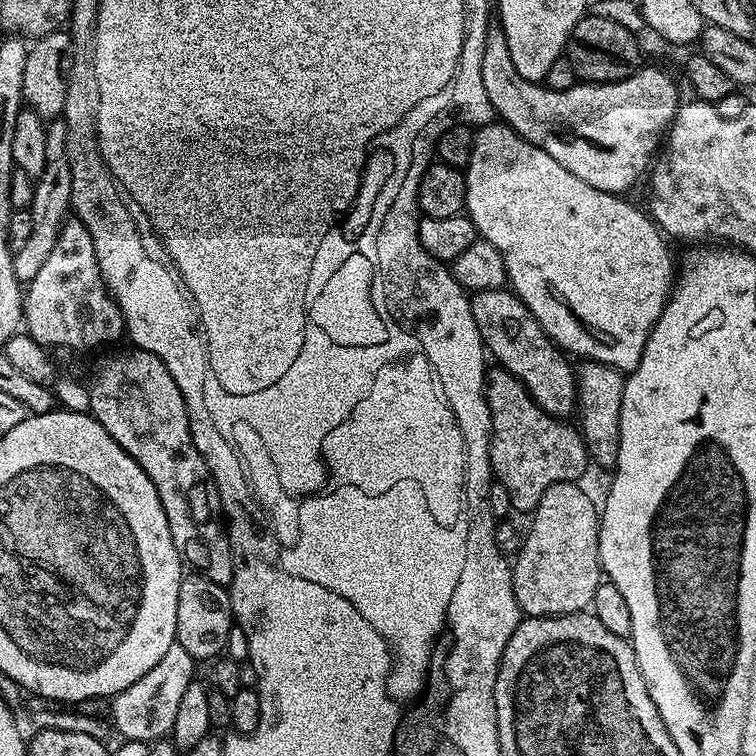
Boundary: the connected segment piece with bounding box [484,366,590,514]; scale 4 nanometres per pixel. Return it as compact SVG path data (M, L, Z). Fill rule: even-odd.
M499 366L493 369L487 373L484 389L492 419L492 438L488 446L492 476L506 486L517 513L531 514L550 486L581 479L579 476L590 468L588 445L579 427L572 425L571 428L567 419L542 411L525 384L514 378L514 374Z

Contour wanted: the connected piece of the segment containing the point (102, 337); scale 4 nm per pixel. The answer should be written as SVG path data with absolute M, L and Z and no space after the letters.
M69 218L65 220L58 234L58 242L54 242L54 250L50 250L50 258L42 265L42 270L27 281L24 293L24 323L27 335L36 339L37 344L56 348L73 348L76 352L84 352L87 348L100 348L103 344L112 344L119 336L125 335L124 316L116 301L108 294L102 274L98 270L98 258L94 254L94 242L90 238L90 230L81 220Z

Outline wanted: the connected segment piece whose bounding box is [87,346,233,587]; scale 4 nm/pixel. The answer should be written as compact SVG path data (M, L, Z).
M135 346L127 347L97 362L92 372L92 384L87 385L90 394L88 412L106 430L106 434L110 434L110 438L114 438L114 442L118 442L118 446L122 446L122 450L126 450L126 454L130 454L130 458L146 470L146 478L154 482L154 490L158 490L162 510L166 510L166 522L170 522L171 538L181 559L187 565L189 563L193 571L210 578L216 585L229 587L233 579L233 553L221 511L219 491L191 437L182 392L178 390L174 378L170 378L170 370L166 370L162 358Z

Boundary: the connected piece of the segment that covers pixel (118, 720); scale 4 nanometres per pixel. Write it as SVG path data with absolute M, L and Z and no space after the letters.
M174 643L170 645L165 654L162 654L162 662L151 670L146 670L134 686L122 690L117 696L111 697L112 720L116 728L121 732L124 740L143 740L155 742L165 734L171 733L174 726L174 718L178 718L178 706L182 702L183 691L190 683L193 683L194 667L196 661L186 653L182 645Z

